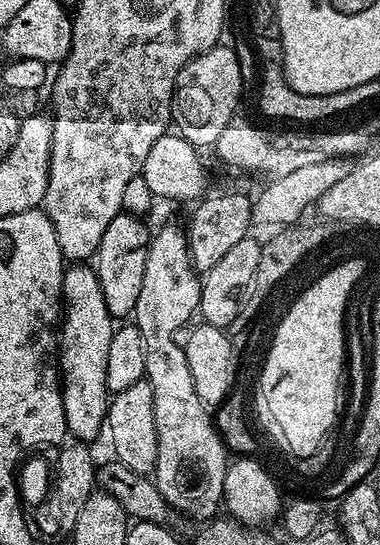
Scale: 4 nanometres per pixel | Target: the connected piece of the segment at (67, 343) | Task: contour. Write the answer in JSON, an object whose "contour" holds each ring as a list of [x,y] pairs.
{"contour":[[[73,263],[66,268],[61,296],[63,316],[58,336],[58,366],[65,426],[74,440],[91,443],[100,431],[102,434],[108,418],[107,354],[115,323],[107,309],[107,299],[103,299],[97,273],[88,264]]]}

